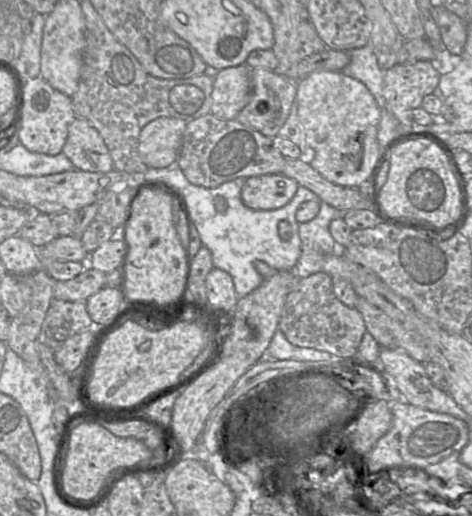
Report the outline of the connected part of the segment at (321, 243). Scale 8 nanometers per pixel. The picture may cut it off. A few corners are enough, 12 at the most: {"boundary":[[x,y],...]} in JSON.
{"boundary":[[320,201],[299,223],[296,278],[322,272],[324,256],[342,249],[329,224],[343,213]]}

